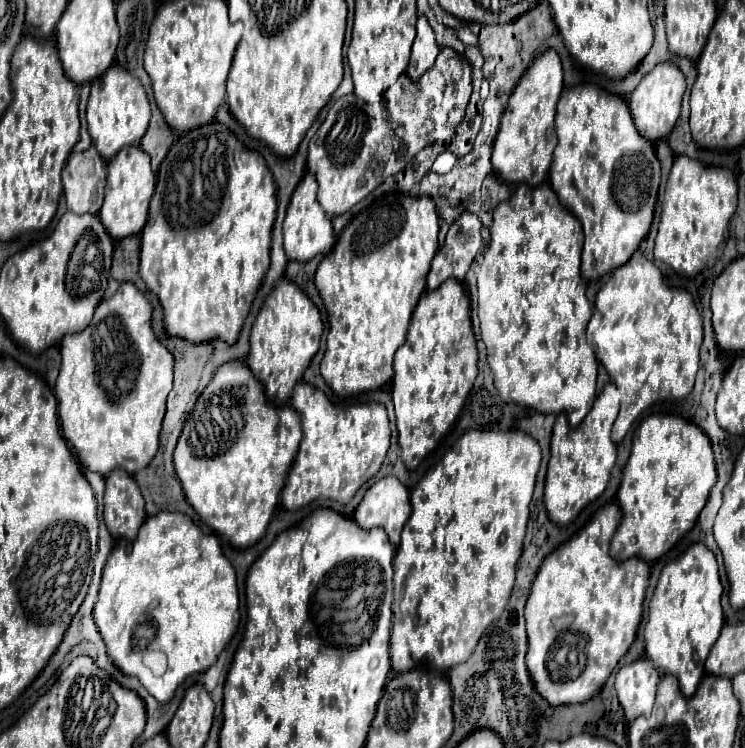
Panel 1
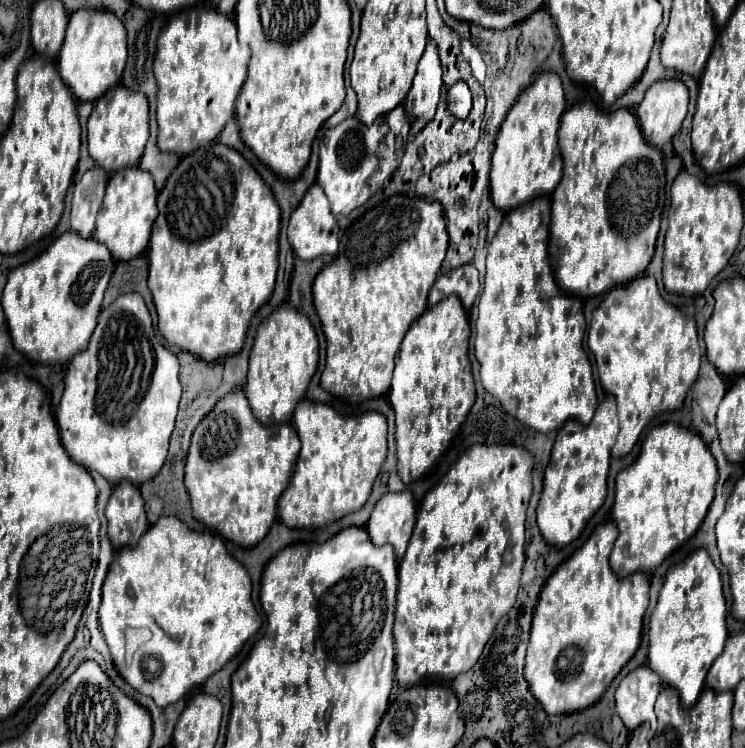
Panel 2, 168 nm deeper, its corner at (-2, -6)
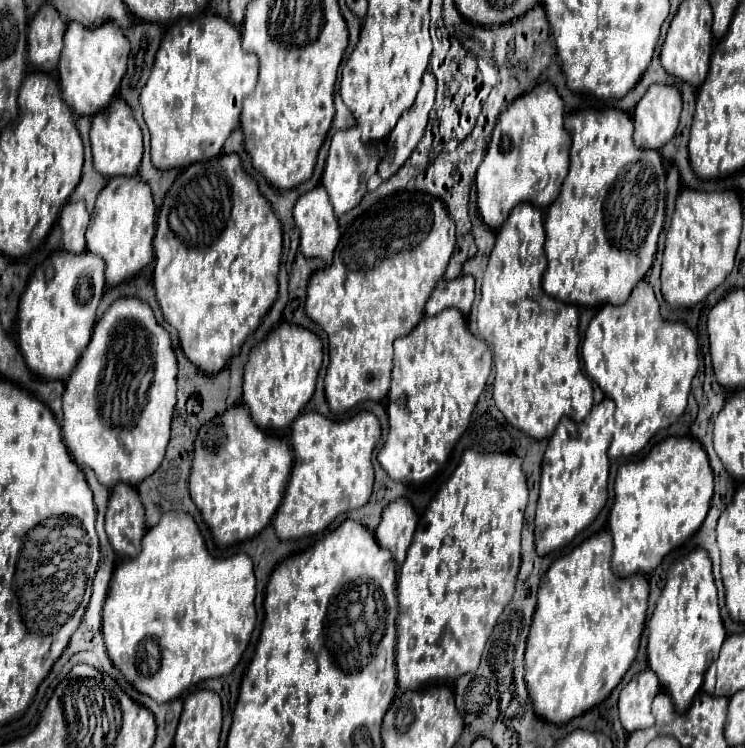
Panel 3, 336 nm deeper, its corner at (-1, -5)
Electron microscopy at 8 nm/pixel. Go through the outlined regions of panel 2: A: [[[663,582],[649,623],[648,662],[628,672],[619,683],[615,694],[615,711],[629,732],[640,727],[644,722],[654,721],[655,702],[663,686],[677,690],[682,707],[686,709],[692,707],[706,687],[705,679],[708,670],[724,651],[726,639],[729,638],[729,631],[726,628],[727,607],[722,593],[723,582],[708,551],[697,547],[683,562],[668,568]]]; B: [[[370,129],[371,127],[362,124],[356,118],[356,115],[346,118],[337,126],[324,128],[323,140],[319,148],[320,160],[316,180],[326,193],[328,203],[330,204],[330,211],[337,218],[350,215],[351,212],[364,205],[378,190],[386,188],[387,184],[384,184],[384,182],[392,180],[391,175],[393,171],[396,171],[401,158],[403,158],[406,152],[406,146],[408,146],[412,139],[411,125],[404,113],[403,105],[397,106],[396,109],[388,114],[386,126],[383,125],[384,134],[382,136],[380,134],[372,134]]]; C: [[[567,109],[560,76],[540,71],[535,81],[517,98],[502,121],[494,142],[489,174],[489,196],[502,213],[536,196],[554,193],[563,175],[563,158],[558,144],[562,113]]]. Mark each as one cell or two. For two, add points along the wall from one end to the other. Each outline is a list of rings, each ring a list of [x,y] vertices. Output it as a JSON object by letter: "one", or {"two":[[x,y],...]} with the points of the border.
{"A":{"two":[[646,665],[655,672],[664,685]]},"B":"one","C":"one"}

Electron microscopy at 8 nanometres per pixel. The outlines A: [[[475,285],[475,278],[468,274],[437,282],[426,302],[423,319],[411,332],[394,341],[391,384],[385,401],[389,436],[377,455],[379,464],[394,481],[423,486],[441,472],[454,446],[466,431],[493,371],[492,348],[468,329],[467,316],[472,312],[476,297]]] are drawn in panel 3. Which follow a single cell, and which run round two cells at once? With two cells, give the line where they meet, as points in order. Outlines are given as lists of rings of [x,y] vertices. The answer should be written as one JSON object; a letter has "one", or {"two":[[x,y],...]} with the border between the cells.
{"A":{"two":[[424,316],[432,316],[447,307],[453,307],[462,312],[466,317]]}}

